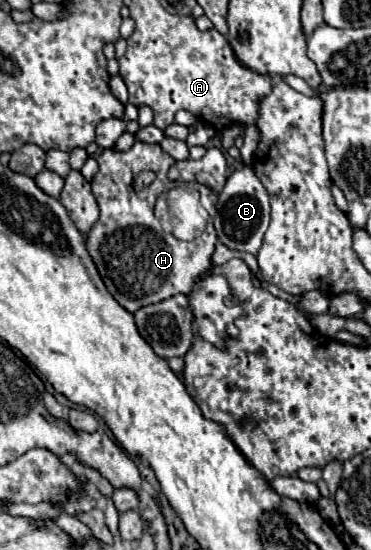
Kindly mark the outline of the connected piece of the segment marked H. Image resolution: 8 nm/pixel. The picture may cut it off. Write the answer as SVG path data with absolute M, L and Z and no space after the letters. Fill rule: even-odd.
M137 140L129 150L117 150L117 148L103 150L99 154L97 162L99 162L99 172L91 180L91 190L93 190L93 196L97 198L97 204L99 204L101 214L99 214L99 220L93 224L93 228L87 234L87 250L89 250L95 266L97 266L97 270L101 274L107 290L109 290L107 278L111 278L111 282L117 288L117 294L113 294L113 298L127 312L131 312L131 314L135 314L143 306L157 304L157 302L167 300L167 298L171 298L175 294L181 294L181 292L183 294L189 294L191 292L191 286L197 282L197 278L201 278L203 272L211 266L211 256L213 256L213 250L215 250L218 237L213 223L209 222L203 234L192 241L184 242L177 240L173 234L165 232L161 228L161 222L155 218L153 206L155 206L157 196L161 192L165 192L165 190L171 190L175 186L181 186L181 184L171 182L167 178L167 172L175 164L175 160L159 144L147 144L147 142ZM143 170L153 170L157 178L149 186L145 186L141 190L135 190L133 188L133 180Z

